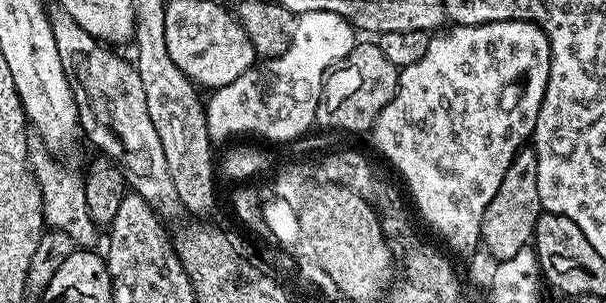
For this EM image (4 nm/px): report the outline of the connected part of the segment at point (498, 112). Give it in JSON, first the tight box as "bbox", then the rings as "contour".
{"bbox":[371,22,551,256],"contour":[[[492,22],[478,26],[454,25],[449,29],[441,32],[446,32],[446,34],[438,33],[436,36],[430,37],[427,52],[423,52],[423,60],[419,60],[410,66],[400,67],[397,76],[397,94],[383,108],[383,112],[379,112],[377,123],[371,131],[371,137],[373,137],[374,144],[377,145],[378,152],[401,173],[402,180],[409,185],[409,194],[413,197],[413,202],[417,205],[422,220],[455,253],[468,256],[482,245],[481,221],[483,220],[483,212],[487,212],[487,204],[491,204],[495,192],[499,192],[499,184],[503,184],[503,175],[507,172],[507,168],[511,168],[515,156],[533,137],[539,108],[545,99],[545,89],[551,68],[551,48],[547,36],[533,22]]]}

